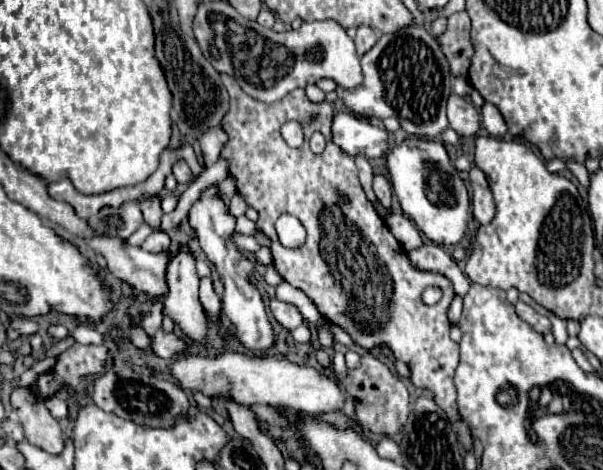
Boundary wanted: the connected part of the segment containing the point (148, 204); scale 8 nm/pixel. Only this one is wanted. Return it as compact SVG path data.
M155 195L155 197L147 197L139 203L141 211L143 211L143 217L145 217L145 223L153 229L159 229L159 223L161 223L161 199Z

